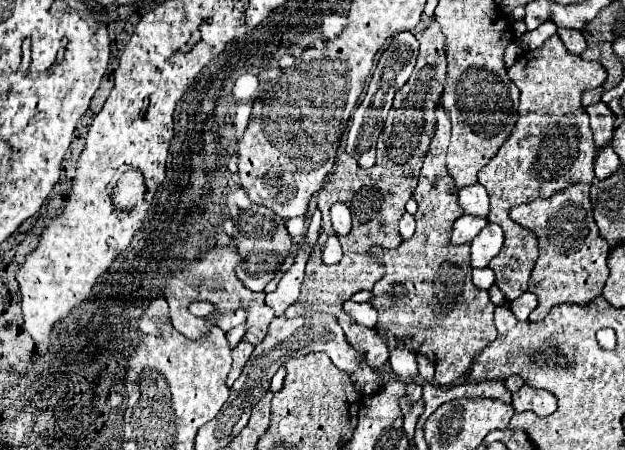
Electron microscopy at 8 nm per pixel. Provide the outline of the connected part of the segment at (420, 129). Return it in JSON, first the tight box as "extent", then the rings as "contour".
{"extent":[286,20,446,368],"contour":[[[432,20],[432,24],[422,32],[418,62],[412,70],[412,76],[396,92],[394,102],[398,102],[398,106],[390,108],[382,134],[378,136],[376,164],[372,168],[362,168],[356,162],[356,158],[344,152],[338,156],[336,170],[330,176],[328,184],[324,186],[324,190],[320,190],[318,208],[322,210],[324,232],[318,244],[324,244],[328,236],[336,234],[330,222],[330,214],[328,214],[330,206],[336,200],[344,202],[352,212],[352,230],[348,236],[340,236],[344,258],[334,266],[326,266],[322,262],[322,250],[316,246],[312,258],[306,264],[306,276],[302,282],[300,298],[296,304],[292,304],[292,308],[286,310],[286,316],[314,316],[314,314],[336,316],[338,324],[342,326],[346,334],[348,344],[366,354],[366,364],[370,368],[380,368],[388,362],[388,346],[380,340],[376,330],[354,324],[350,316],[344,314],[342,302],[360,290],[370,290],[374,282],[378,282],[384,276],[384,266],[374,264],[368,258],[368,246],[378,244],[384,248],[398,248],[402,244],[402,236],[398,232],[398,220],[406,212],[404,206],[412,198],[412,192],[418,182],[418,172],[422,168],[422,160],[434,138],[436,108],[432,108],[432,102],[434,106],[440,104],[442,92],[438,92],[438,88],[444,82],[446,82],[446,36],[442,34],[440,24]]]}

